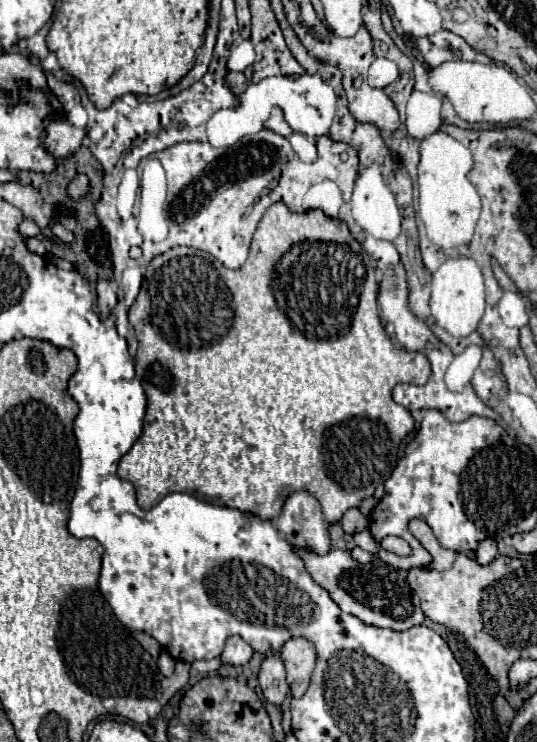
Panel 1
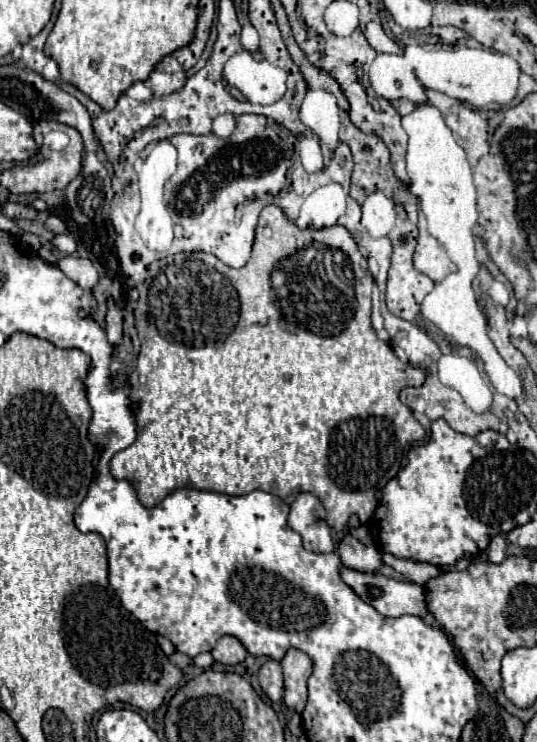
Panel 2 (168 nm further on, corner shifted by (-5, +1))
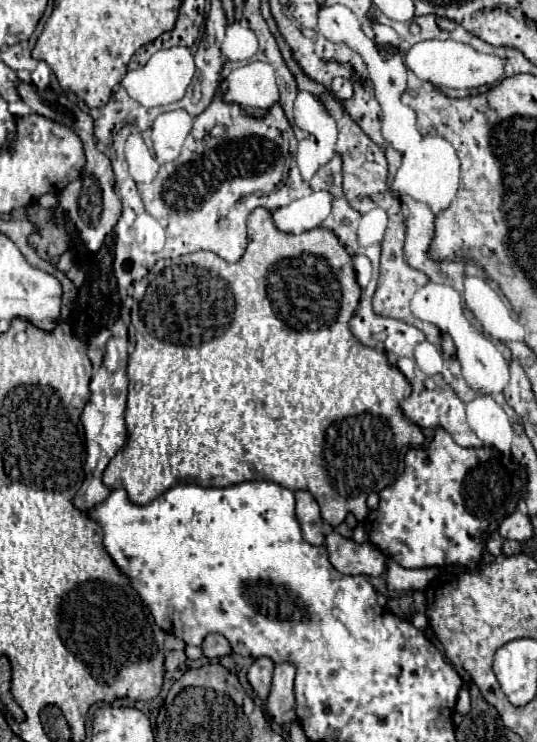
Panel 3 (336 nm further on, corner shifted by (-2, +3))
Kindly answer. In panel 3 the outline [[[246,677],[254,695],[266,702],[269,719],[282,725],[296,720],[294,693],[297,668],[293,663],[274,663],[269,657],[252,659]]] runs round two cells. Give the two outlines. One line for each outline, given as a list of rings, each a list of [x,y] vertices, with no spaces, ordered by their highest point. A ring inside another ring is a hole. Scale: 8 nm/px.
[[[269,657],[254,658],[251,663],[253,665],[251,668],[247,667],[246,677],[253,688],[254,695],[265,701],[271,691],[276,663]]]
[[[276,663],[271,691],[265,700],[269,719],[285,726],[296,720],[296,673],[293,663]]]

